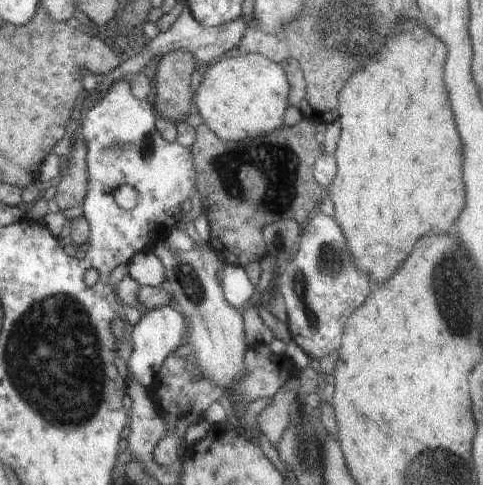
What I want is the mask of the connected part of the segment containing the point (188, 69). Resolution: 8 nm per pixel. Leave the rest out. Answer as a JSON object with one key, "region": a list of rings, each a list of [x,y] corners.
{"region":[[[177,49],[161,57],[154,71],[157,89],[154,109],[165,120],[175,123],[187,115],[194,103],[189,83],[196,67],[197,61],[187,49]]]}

